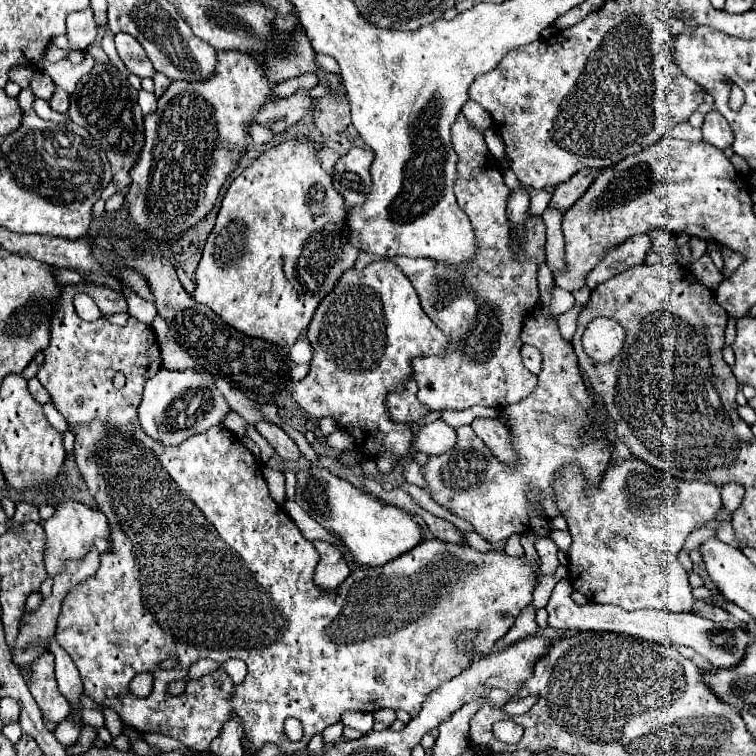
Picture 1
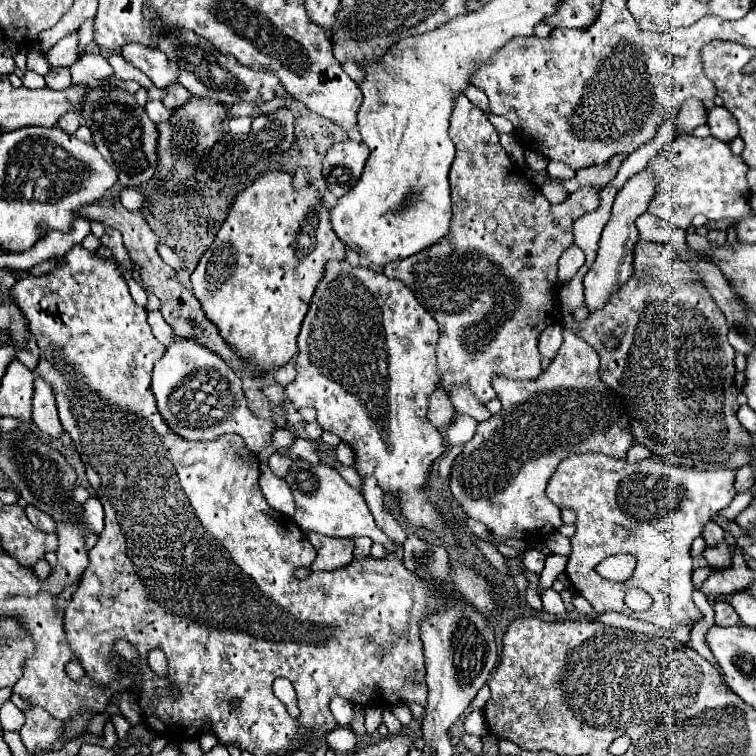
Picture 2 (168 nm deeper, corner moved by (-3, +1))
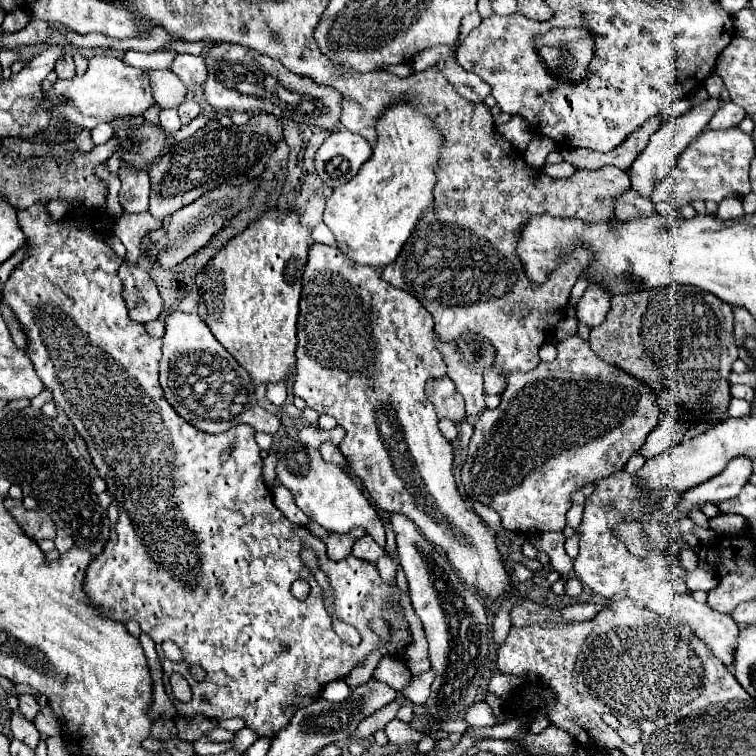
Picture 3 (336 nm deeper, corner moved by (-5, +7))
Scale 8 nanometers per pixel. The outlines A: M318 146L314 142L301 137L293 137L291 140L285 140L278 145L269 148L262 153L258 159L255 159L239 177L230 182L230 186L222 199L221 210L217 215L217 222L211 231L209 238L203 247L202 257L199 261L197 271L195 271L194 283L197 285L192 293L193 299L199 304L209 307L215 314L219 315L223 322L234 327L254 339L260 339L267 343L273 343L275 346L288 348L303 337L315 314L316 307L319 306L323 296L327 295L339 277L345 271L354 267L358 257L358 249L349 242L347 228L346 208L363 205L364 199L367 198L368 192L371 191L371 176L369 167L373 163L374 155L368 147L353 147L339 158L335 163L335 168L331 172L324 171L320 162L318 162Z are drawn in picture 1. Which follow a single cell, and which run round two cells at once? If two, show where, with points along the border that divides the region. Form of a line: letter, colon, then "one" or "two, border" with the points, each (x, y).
A: two, border (331, 171), (332, 186), (342, 197), (346, 207)

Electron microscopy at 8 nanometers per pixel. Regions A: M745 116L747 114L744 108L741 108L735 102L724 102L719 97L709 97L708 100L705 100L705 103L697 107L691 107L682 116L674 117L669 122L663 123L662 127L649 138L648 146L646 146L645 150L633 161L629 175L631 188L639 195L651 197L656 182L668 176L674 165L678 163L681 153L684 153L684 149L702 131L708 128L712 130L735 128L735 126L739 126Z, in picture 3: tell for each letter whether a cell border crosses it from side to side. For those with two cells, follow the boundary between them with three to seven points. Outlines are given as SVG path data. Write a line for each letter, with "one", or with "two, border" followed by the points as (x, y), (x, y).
A: two, border (723, 101), (709, 120), (708, 127)

